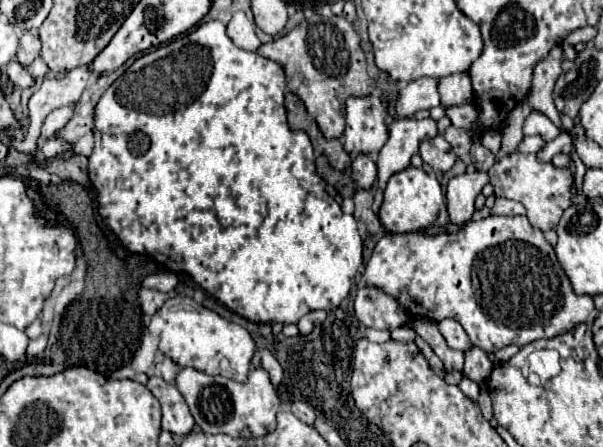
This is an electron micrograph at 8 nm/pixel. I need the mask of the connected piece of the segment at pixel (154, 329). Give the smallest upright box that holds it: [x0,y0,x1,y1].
[148,297,256,383]

